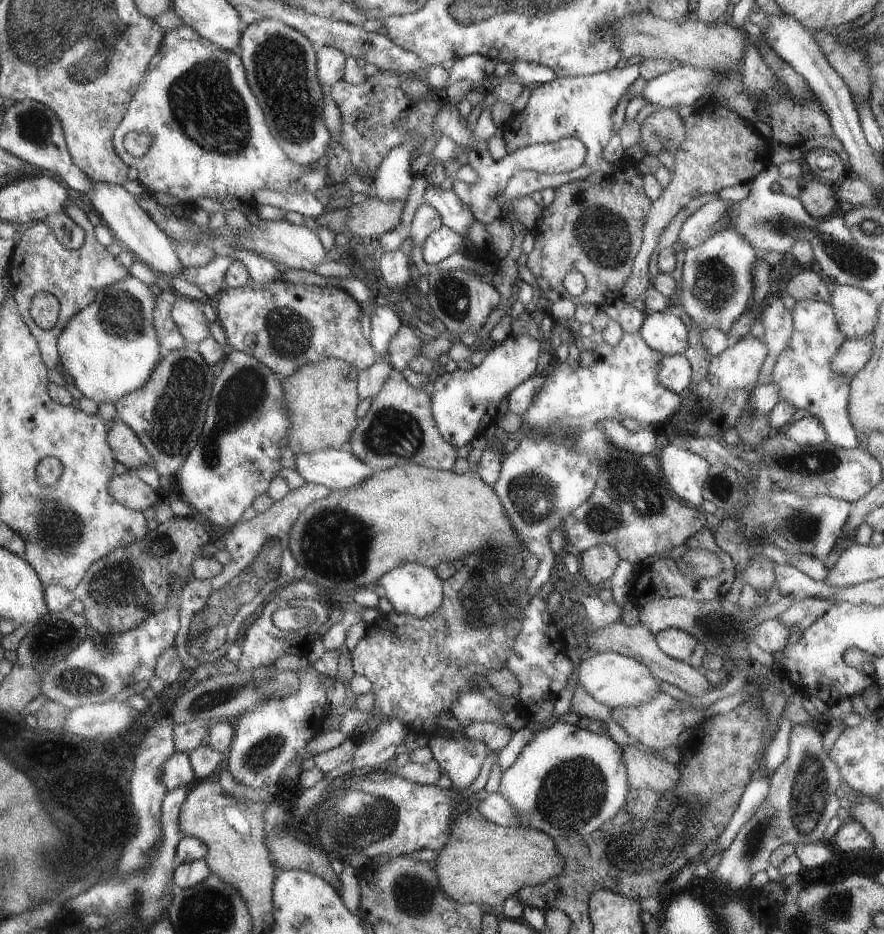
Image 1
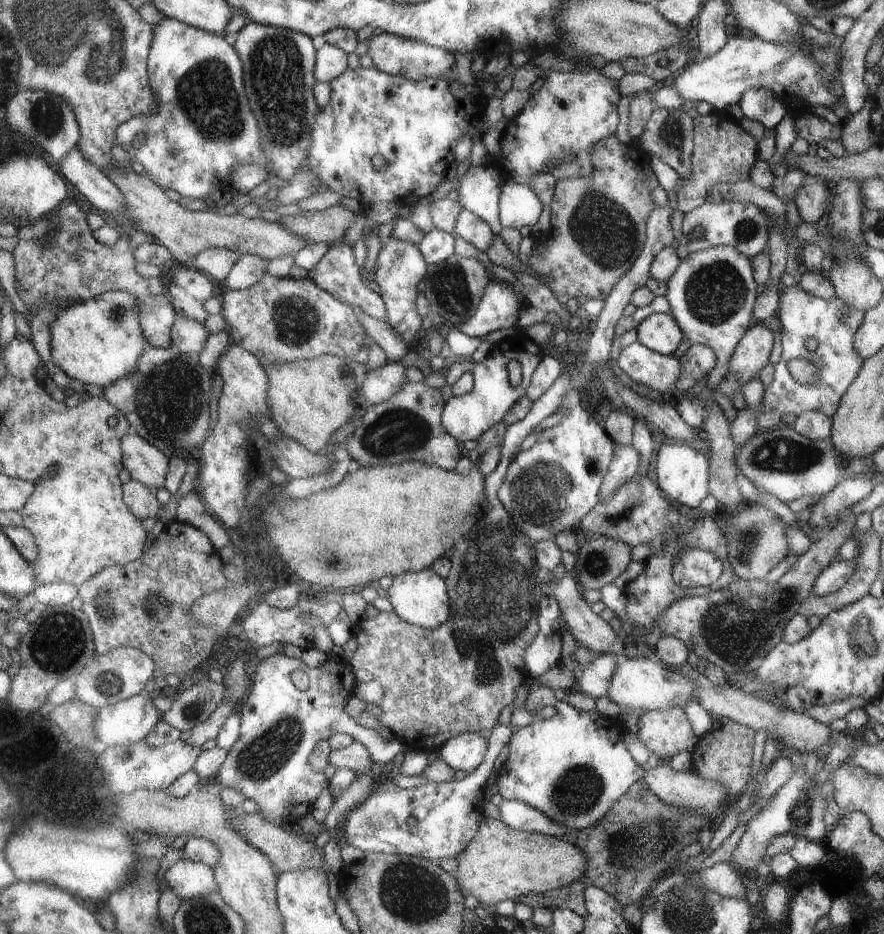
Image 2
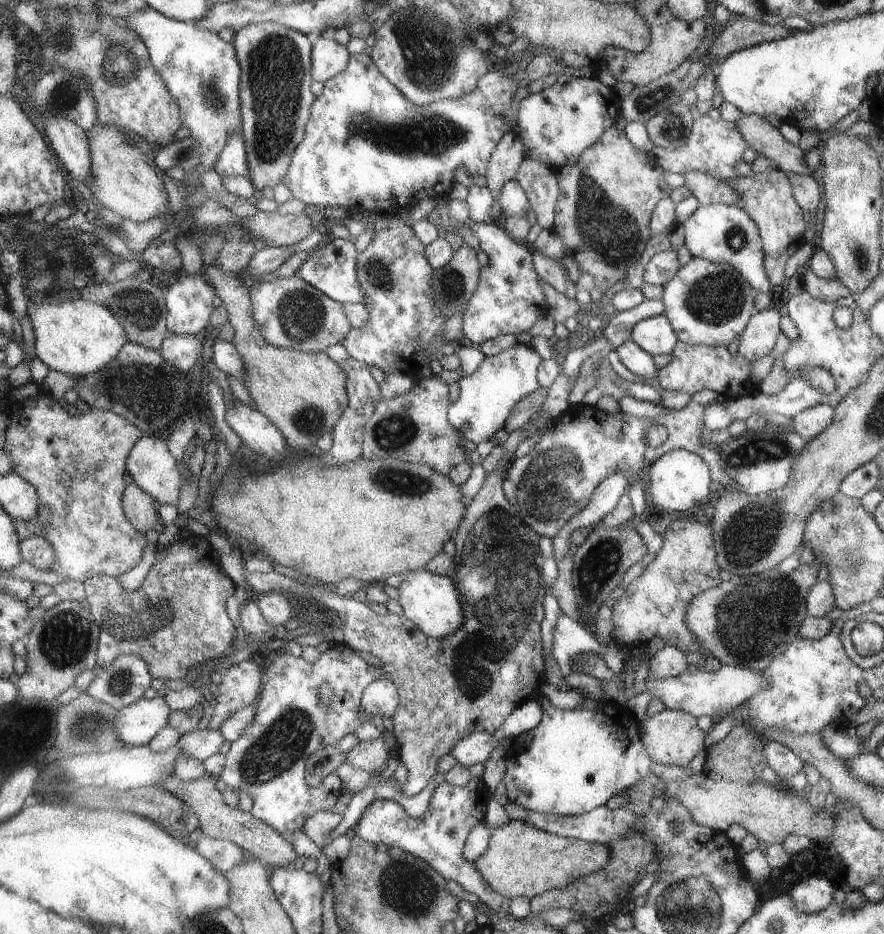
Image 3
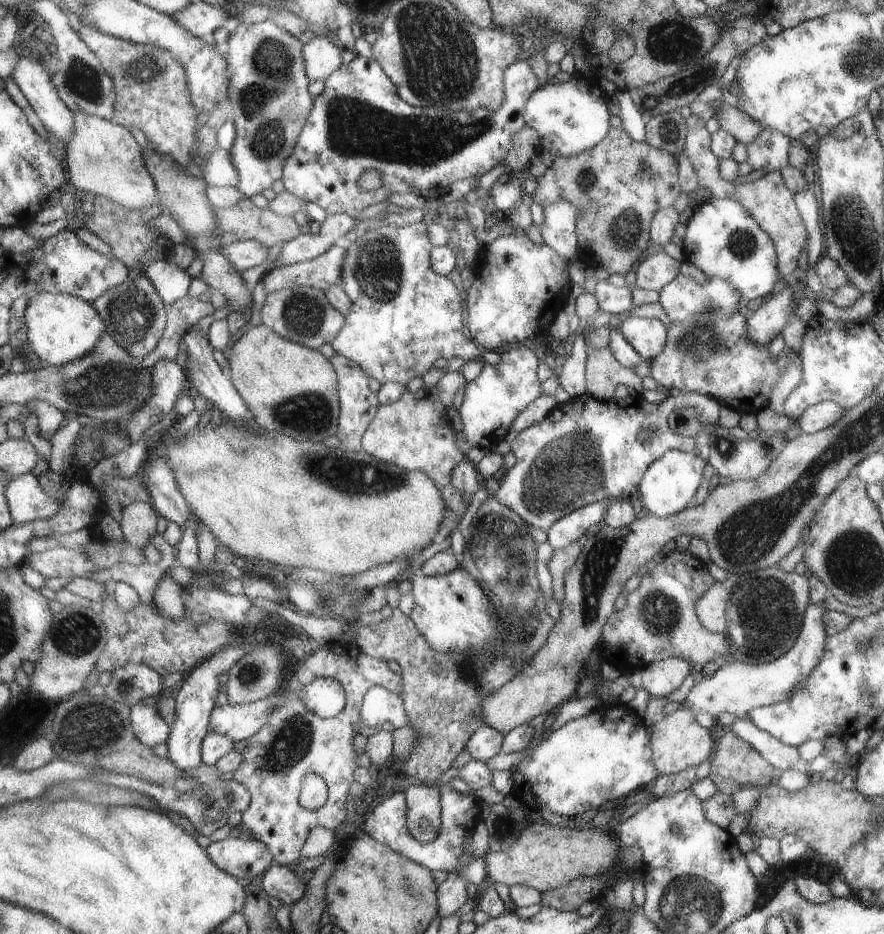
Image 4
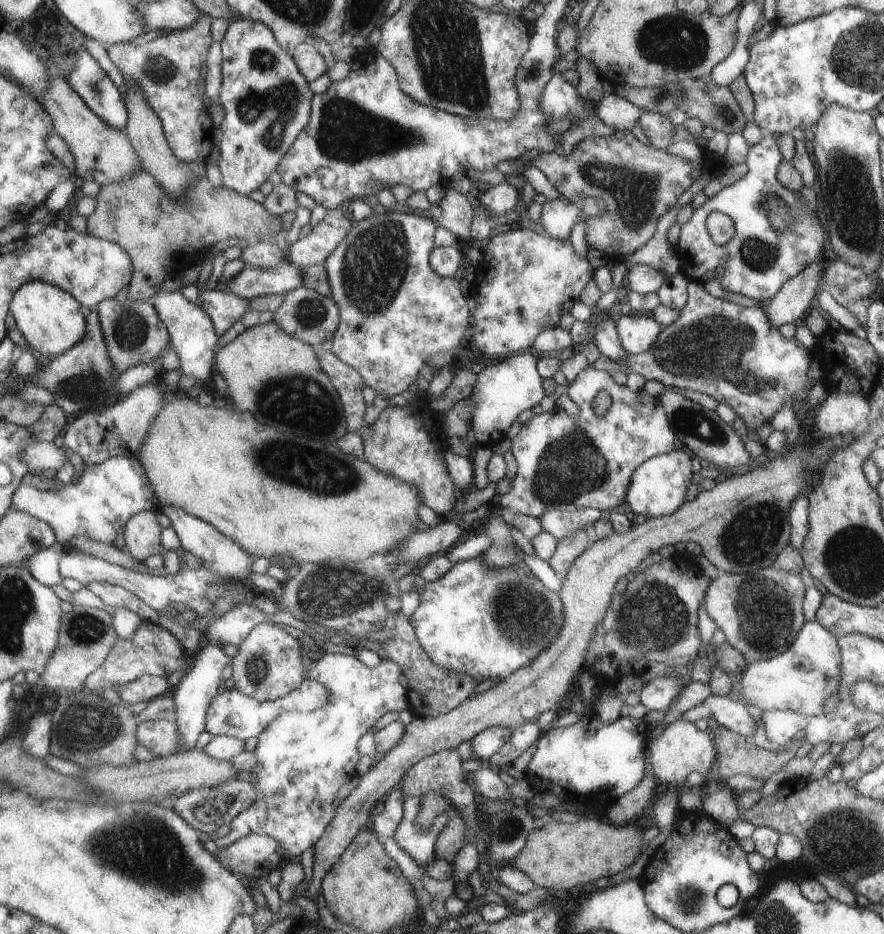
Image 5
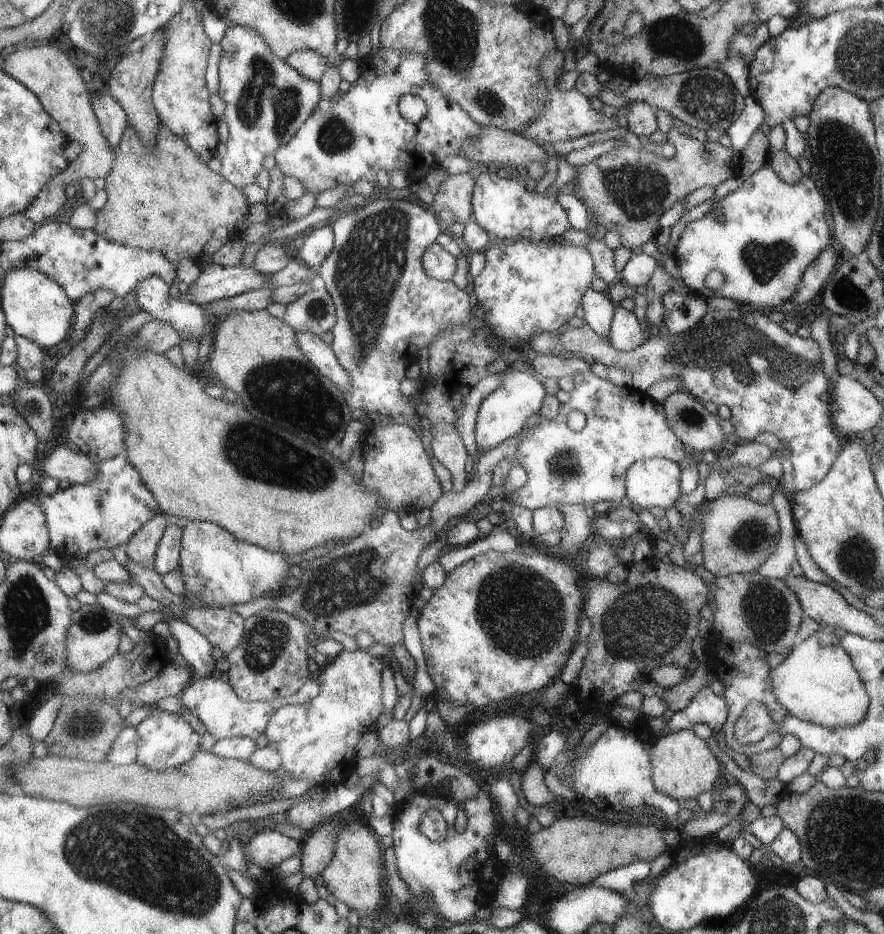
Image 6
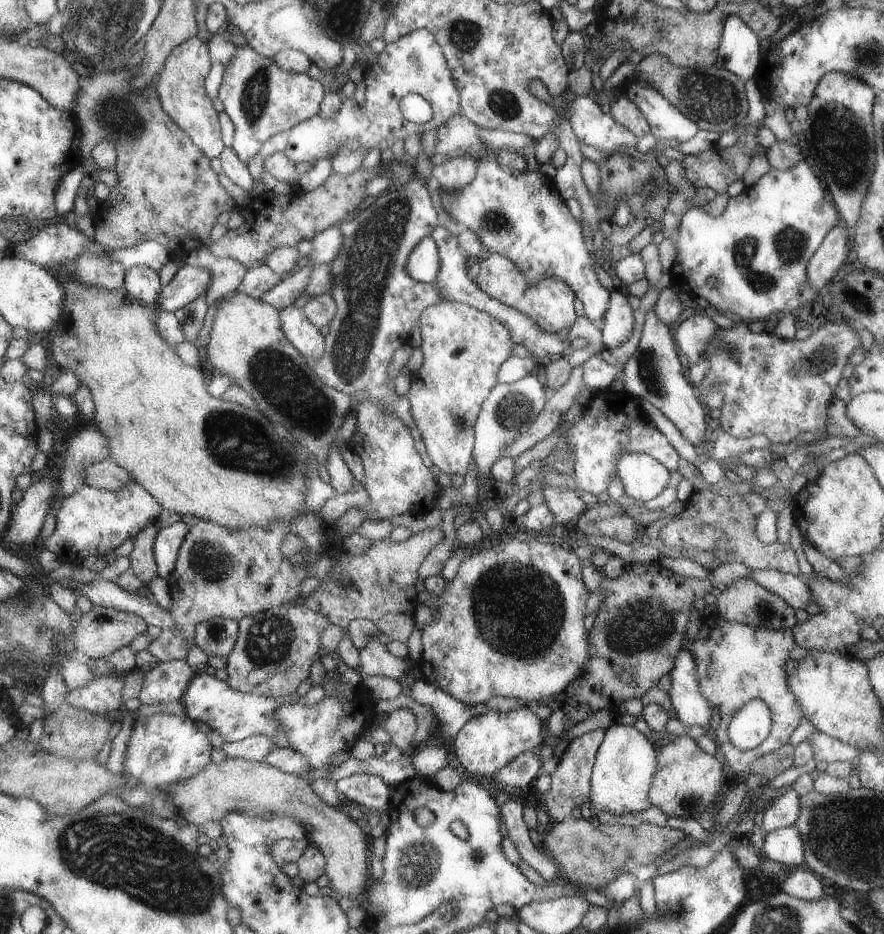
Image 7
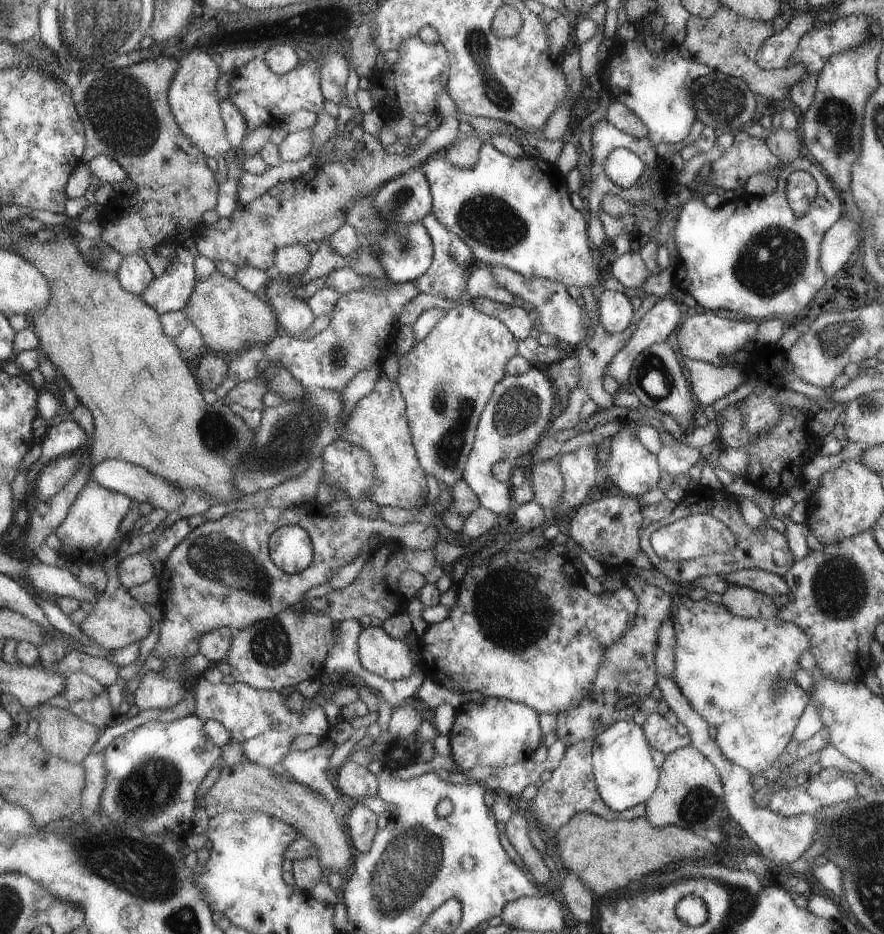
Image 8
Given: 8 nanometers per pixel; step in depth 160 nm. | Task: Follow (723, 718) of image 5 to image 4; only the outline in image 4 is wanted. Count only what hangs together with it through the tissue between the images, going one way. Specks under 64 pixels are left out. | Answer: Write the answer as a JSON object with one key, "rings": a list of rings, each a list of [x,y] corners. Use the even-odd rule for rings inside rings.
{"rings":[[[743,716],[738,717],[727,726],[737,738],[750,744],[773,768],[779,768],[782,772],[787,769],[807,774],[821,774],[825,769],[843,770],[847,774],[853,774],[856,763],[853,758],[843,754],[837,762],[833,762],[825,756],[815,753],[810,761],[804,761],[797,752],[796,747],[779,742],[770,734],[754,727],[751,721]]]}

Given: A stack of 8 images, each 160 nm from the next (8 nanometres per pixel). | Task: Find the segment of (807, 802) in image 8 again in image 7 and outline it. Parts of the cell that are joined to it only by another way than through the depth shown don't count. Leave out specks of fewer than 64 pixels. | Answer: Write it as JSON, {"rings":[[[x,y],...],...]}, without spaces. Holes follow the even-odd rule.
{"rings":[[[786,788],[780,791],[763,811],[761,830],[764,834],[792,824],[800,812],[800,795]]]}

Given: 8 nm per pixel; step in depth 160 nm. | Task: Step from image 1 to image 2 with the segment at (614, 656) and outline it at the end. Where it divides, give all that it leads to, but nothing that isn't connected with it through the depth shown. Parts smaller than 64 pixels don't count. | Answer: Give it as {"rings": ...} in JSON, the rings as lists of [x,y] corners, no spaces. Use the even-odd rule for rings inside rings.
{"rings":[[[630,657],[618,660],[618,665],[608,682],[605,696],[619,706],[626,706],[627,708],[668,709],[669,707],[681,707],[683,709],[689,700],[695,701],[695,691],[696,684],[685,678],[681,673],[669,670],[649,658]]]}

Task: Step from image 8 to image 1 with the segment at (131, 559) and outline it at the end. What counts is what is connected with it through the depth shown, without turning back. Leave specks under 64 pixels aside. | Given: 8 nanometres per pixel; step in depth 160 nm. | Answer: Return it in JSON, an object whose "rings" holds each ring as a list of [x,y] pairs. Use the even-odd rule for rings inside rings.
{"rings":[[[131,472],[115,475],[110,484],[110,491],[123,506],[134,511],[143,512],[147,508],[154,508],[164,500],[162,493]]]}

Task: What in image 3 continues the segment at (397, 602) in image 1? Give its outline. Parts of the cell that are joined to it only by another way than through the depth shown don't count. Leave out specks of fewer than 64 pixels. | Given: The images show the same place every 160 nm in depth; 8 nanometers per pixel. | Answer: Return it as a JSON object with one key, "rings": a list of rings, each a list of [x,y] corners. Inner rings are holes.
{"rings":[[[427,570],[420,574],[408,572],[397,590],[397,600],[404,608],[404,615],[415,622],[425,634],[436,639],[456,633],[466,621],[462,594],[453,576],[446,577]]]}

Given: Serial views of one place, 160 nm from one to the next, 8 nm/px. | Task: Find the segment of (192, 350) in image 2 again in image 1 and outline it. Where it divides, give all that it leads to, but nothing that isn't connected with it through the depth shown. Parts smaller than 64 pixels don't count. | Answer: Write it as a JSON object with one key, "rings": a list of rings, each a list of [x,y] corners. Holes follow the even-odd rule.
{"rings":[[[178,298],[172,308],[173,320],[190,347],[198,345],[211,336],[209,321],[201,310],[201,299]]]}

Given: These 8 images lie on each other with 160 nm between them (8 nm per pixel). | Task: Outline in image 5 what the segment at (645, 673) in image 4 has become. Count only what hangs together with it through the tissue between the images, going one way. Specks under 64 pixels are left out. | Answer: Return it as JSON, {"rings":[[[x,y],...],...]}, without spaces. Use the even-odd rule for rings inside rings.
{"rings":[[[674,675],[653,677],[639,689],[640,703],[646,710],[663,710],[683,688],[683,682]]]}

